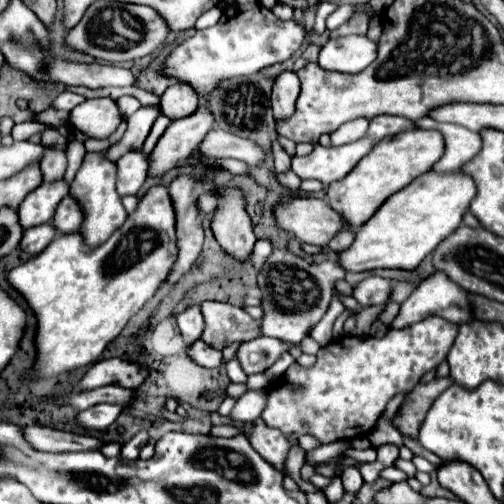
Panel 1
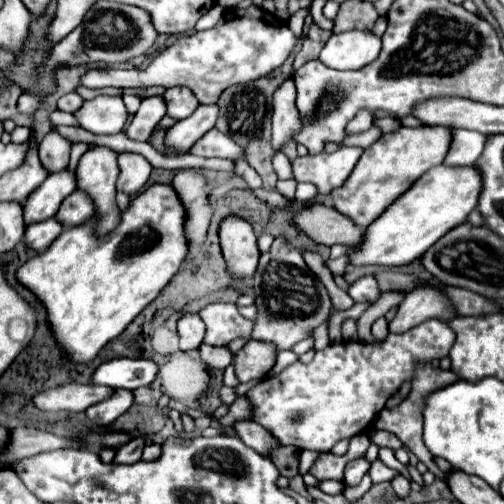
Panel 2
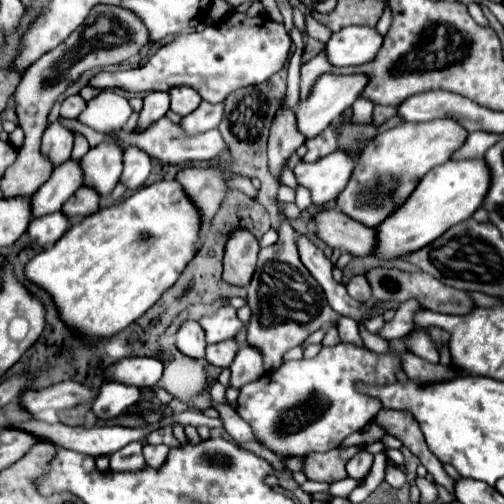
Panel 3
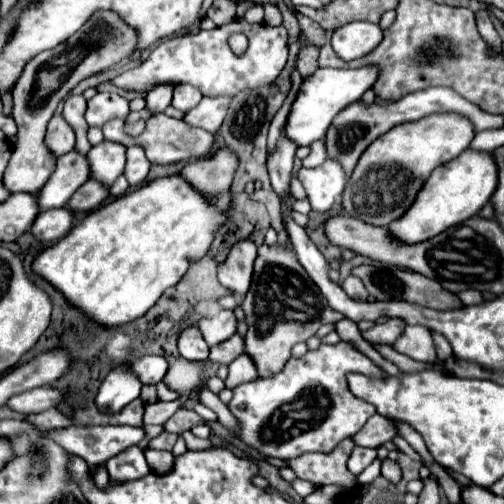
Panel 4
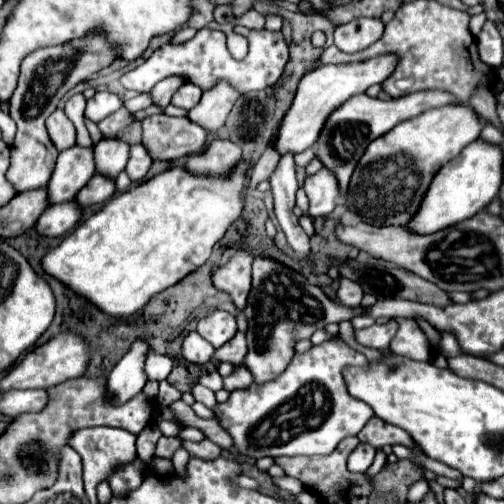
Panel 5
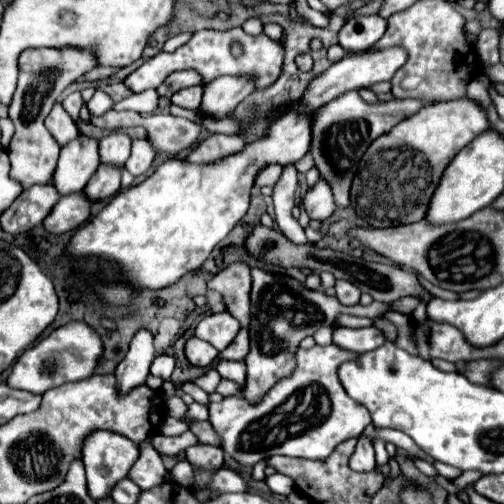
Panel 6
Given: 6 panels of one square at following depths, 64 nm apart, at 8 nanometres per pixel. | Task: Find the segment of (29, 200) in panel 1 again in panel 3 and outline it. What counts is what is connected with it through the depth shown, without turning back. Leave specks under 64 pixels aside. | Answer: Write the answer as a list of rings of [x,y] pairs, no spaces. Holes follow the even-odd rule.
[[[66,160],[64,164],[56,166],[48,182],[40,186],[40,190],[32,196],[32,216],[46,216],[58,212],[62,204],[82,186],[84,172],[78,160]]]

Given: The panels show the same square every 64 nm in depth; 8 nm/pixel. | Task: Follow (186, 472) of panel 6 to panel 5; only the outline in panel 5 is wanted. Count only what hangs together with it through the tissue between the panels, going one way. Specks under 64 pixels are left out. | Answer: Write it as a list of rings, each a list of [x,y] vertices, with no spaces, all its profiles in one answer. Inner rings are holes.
[[[180,448],[180,450],[174,454],[172,464],[174,464],[174,474],[176,474],[176,476],[184,476],[186,466],[188,466],[188,460],[190,460],[190,454],[188,454],[184,448]]]

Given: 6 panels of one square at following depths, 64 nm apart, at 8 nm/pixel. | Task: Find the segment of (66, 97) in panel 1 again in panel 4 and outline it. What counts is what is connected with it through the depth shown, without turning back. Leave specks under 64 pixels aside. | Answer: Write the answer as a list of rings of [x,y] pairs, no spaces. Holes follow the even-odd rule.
[[[68,96],[64,102],[64,110],[62,116],[68,120],[68,124],[74,128],[76,132],[76,150],[78,152],[88,152],[92,148],[92,144],[86,138],[88,132],[88,124],[84,120],[84,112],[86,112],[86,100],[84,96]]]

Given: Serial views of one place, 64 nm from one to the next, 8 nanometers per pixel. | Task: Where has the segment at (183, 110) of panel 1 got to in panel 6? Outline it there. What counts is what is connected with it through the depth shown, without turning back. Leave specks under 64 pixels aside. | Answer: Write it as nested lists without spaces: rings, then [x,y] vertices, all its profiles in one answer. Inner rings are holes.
[[[202,86],[184,88],[176,94],[172,94],[172,104],[182,106],[182,108],[198,108],[200,102],[202,102]]]

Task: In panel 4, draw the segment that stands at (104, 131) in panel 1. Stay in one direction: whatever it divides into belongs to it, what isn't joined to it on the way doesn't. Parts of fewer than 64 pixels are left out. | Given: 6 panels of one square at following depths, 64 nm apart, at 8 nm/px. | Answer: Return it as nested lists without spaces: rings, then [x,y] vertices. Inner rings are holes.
[[[98,92],[92,100],[88,100],[86,122],[90,126],[102,128],[112,118],[126,118],[128,116],[128,100],[116,92]]]

